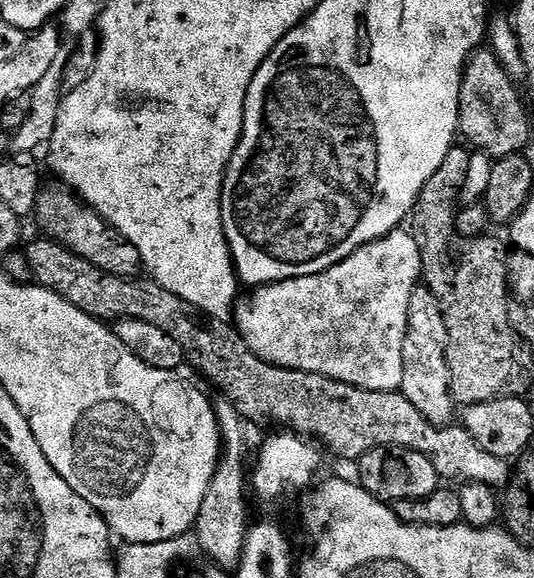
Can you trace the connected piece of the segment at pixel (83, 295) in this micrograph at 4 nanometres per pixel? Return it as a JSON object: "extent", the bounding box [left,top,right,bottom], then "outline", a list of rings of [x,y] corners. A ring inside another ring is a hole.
{"extent":[26,239,513,491],"outline":[[[51,239],[39,240],[30,242],[26,247],[35,284],[54,291],[54,295],[62,295],[66,303],[74,303],[74,307],[86,311],[86,315],[97,317],[99,321],[141,321],[158,327],[158,331],[166,331],[166,335],[170,335],[170,339],[174,339],[174,343],[184,349],[187,364],[192,364],[202,376],[209,377],[224,392],[221,394],[240,412],[245,422],[269,421],[272,425],[289,425],[293,434],[305,439],[315,439],[325,450],[328,448],[330,452],[337,453],[352,463],[359,462],[366,451],[374,451],[378,447],[406,447],[426,455],[426,459],[434,463],[434,471],[438,471],[441,479],[448,483],[488,485],[493,491],[500,491],[511,479],[513,466],[505,458],[490,455],[490,451],[482,451],[482,447],[478,447],[478,443],[474,443],[472,436],[459,424],[443,426],[430,423],[430,419],[426,419],[426,415],[422,415],[422,411],[418,411],[418,407],[414,407],[414,403],[410,403],[410,399],[406,399],[403,393],[359,389],[326,375],[283,369],[266,363],[258,359],[258,355],[254,355],[250,347],[246,347],[246,343],[240,338],[239,329],[203,316],[200,310],[186,303],[186,299],[178,299],[174,291],[166,291],[158,282],[110,275],[102,271],[102,267],[94,267],[94,263],[82,259],[77,253],[71,253],[65,245]]]}

